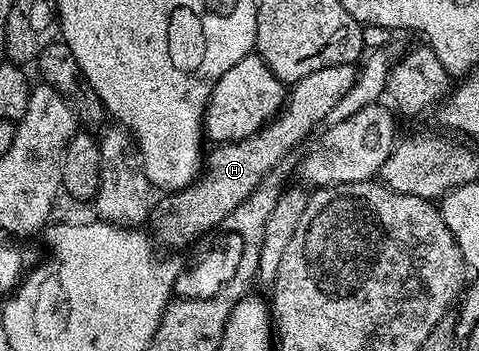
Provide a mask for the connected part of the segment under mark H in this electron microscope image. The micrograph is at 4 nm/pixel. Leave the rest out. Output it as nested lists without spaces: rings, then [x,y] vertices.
[[[352,62],[344,64],[332,64],[328,68],[320,68],[320,72],[312,72],[304,76],[304,80],[293,83],[289,87],[288,95],[277,116],[265,126],[262,126],[252,136],[248,136],[239,142],[223,142],[213,147],[214,151],[207,153],[204,158],[204,169],[199,174],[198,179],[192,184],[185,186],[183,190],[172,190],[161,195],[162,199],[155,201],[150,208],[148,219],[148,230],[153,241],[159,247],[170,252],[182,252],[185,246],[196,241],[201,234],[206,234],[209,230],[217,231],[221,222],[230,212],[240,207],[261,181],[264,180],[268,172],[276,167],[280,160],[284,159],[288,153],[299,149],[306,137],[310,138],[314,129],[325,122],[328,111],[336,105],[336,100],[341,100],[347,94],[348,88],[352,88],[354,82],[358,81],[359,67]]]

